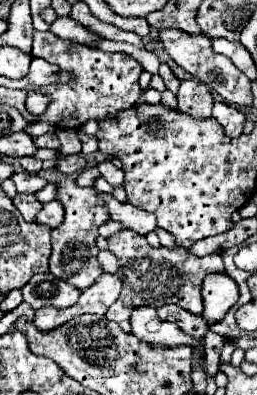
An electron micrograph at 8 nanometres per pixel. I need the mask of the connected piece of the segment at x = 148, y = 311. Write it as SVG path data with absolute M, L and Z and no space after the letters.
M142 306L132 312L132 334L142 342L158 346L198 346L196 338L190 338L188 334L182 334L178 326L160 320L156 316L156 310L150 306Z

